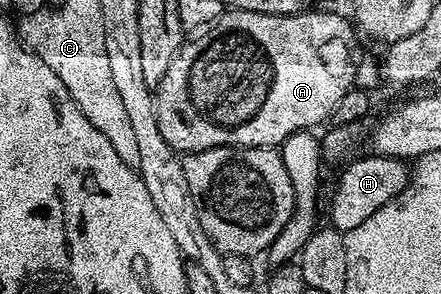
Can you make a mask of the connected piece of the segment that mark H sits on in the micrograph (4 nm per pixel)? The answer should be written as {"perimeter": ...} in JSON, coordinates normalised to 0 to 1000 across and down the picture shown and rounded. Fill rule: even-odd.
{"perimeter":[[[825,520],[819,541],[805,541],[800,537],[787,558],[791,568],[773,588],[771,612],[764,616],[762,639],[753,650],[753,694],[744,704],[744,731],[753,741],[746,745],[751,769],[773,793],[794,779],[812,779],[821,752],[848,738],[848,724],[866,711],[866,697],[875,697],[916,653],[916,636],[930,605],[930,582],[918,544],[887,541],[873,527],[841,520]]]}

